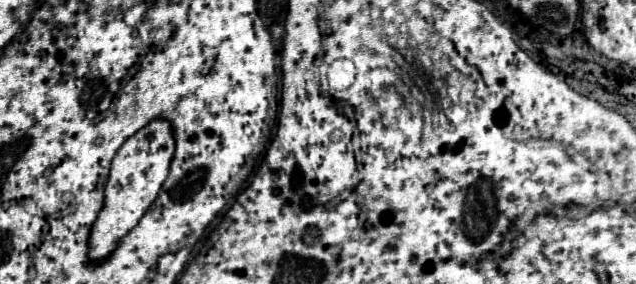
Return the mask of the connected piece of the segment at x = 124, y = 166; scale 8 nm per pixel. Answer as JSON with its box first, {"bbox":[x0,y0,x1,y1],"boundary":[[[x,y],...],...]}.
{"bbox":[89,121,175,261],"boundary":[[[151,121],[147,127],[139,129],[129,137],[117,151],[109,181],[105,187],[105,209],[99,213],[91,237],[89,237],[89,257],[93,261],[103,261],[117,247],[117,241],[125,237],[143,217],[147,207],[157,199],[165,177],[169,175],[169,161],[173,159],[175,139],[169,121]]]}

